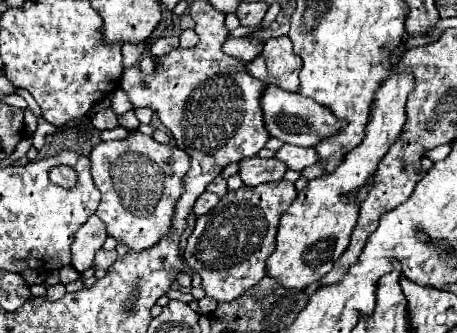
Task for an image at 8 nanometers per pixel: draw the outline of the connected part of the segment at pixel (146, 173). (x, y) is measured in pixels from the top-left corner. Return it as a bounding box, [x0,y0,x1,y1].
[90,130,190,252]

